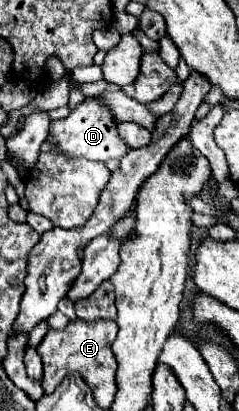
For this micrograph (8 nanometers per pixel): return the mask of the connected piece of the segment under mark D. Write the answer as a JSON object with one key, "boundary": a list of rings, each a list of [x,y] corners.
{"boundary":[[[87,98],[77,108],[73,108],[67,118],[53,120],[49,128],[49,136],[41,144],[41,152],[61,152],[69,158],[89,158],[89,160],[101,160],[101,162],[107,162],[111,158],[119,160],[127,150],[129,146],[121,142],[115,128],[115,120],[109,114],[109,110],[91,98]]]}

